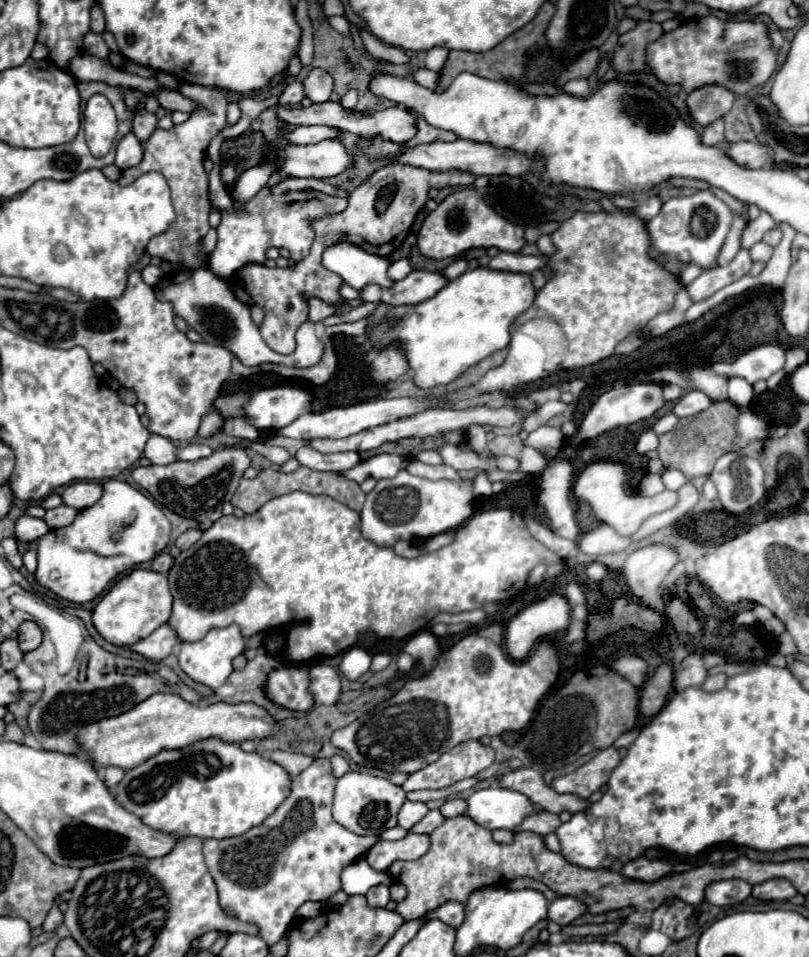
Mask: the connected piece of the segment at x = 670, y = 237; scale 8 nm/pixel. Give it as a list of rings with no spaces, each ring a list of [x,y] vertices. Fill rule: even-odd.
[[[699,190],[691,196],[669,198],[663,204],[661,212],[647,222],[647,230],[653,240],[653,248],[661,254],[663,260],[675,260],[675,262],[681,260],[685,264],[713,268],[721,252],[721,246],[725,242],[725,236],[731,228],[731,222],[733,222],[733,212],[729,210],[729,206],[721,202],[715,194],[711,194],[711,190]]]

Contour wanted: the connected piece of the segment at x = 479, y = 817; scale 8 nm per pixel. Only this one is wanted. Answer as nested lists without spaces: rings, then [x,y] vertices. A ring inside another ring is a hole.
[[[485,788],[467,798],[467,816],[487,830],[515,830],[527,816],[541,812],[525,794],[509,788]]]

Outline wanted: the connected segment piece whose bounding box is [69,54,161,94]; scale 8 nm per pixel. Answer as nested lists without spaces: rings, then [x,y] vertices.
[[[79,54],[69,62],[69,72],[79,80],[79,82],[105,82],[109,86],[123,86],[123,88],[133,88],[143,94],[157,94],[161,86],[157,84],[155,78],[143,78],[137,74],[129,74],[117,68],[107,66],[103,60],[99,60],[93,54]]]

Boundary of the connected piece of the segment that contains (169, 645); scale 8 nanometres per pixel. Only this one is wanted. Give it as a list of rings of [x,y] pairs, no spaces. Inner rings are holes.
[[[163,624],[159,626],[151,636],[139,640],[137,644],[129,646],[133,652],[145,656],[147,660],[155,660],[155,662],[161,662],[163,658],[167,658],[175,646],[179,644],[179,638],[175,634],[175,630],[169,626],[169,624]]]

